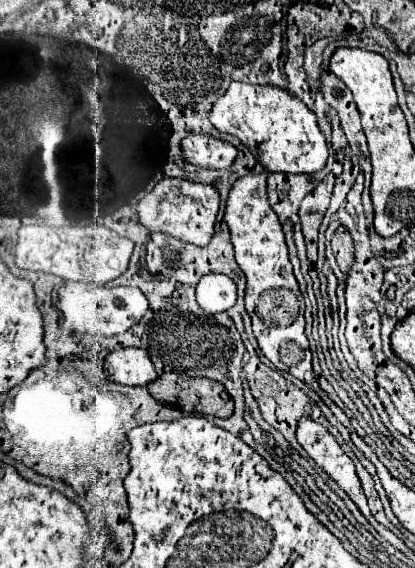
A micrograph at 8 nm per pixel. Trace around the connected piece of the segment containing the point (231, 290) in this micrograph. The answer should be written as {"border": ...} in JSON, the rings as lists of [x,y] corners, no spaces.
{"border":[[[209,273],[197,283],[197,303],[207,313],[223,313],[237,301],[237,287],[227,275]]]}

